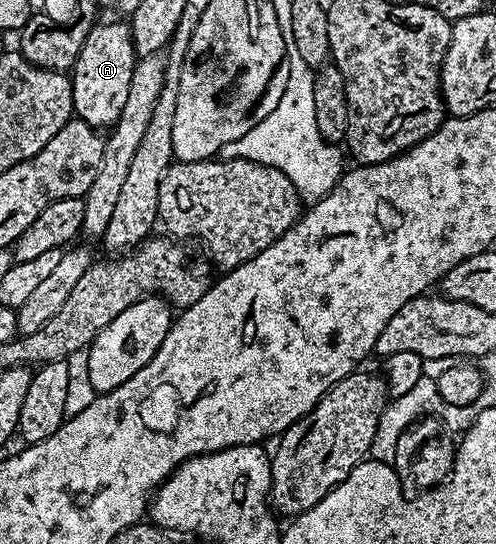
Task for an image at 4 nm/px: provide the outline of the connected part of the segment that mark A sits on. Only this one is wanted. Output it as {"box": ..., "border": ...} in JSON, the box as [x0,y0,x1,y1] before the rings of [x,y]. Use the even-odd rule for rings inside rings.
{"box":[72,20,136,128],"border":[[[124,20],[97,21],[78,52],[78,60],[72,65],[72,105],[75,117],[97,128],[110,128],[122,116],[126,96],[130,93],[130,76],[134,72],[136,50],[132,47],[132,32]]]}

